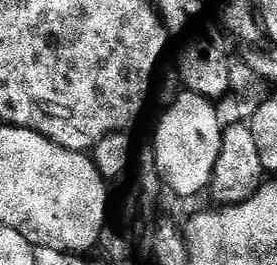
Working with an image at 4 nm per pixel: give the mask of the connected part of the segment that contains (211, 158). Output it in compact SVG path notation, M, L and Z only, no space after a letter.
M188 91L182 94L174 99L173 106L157 125L155 163L168 188L170 185L181 197L193 197L210 188L221 150L223 120L217 114L218 106L214 102Z

